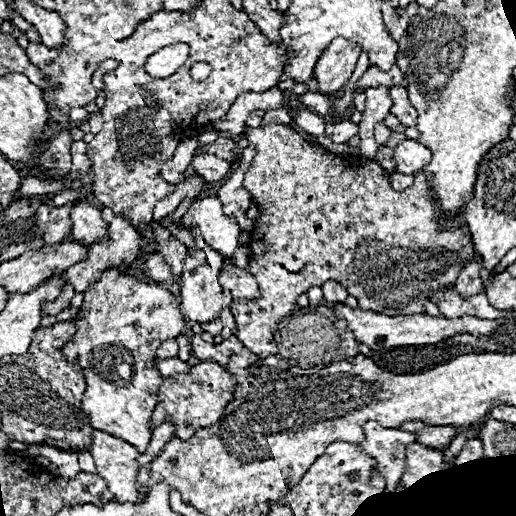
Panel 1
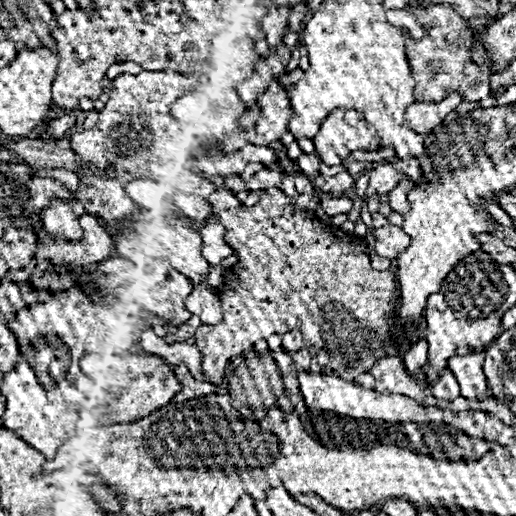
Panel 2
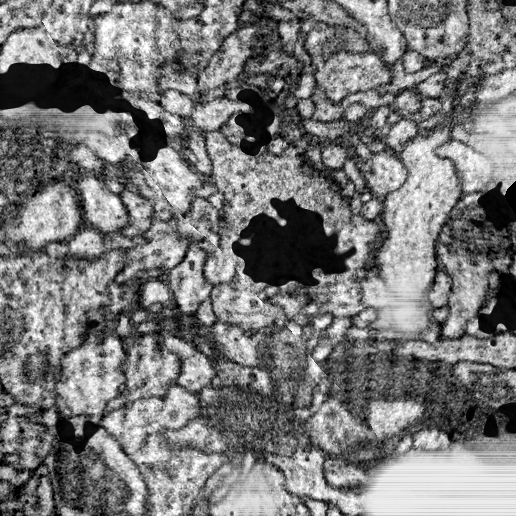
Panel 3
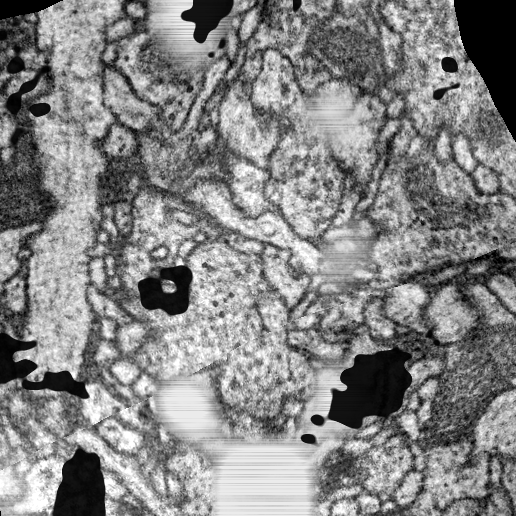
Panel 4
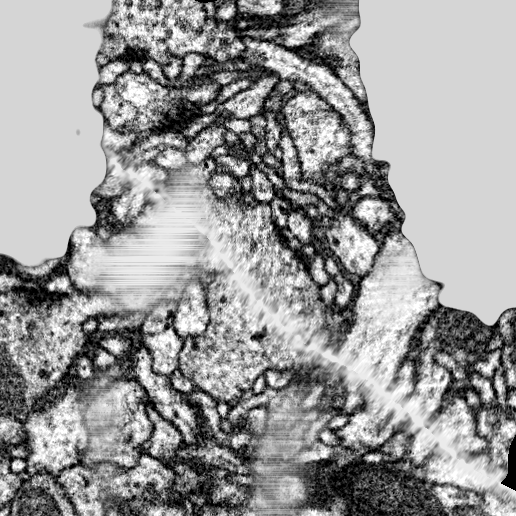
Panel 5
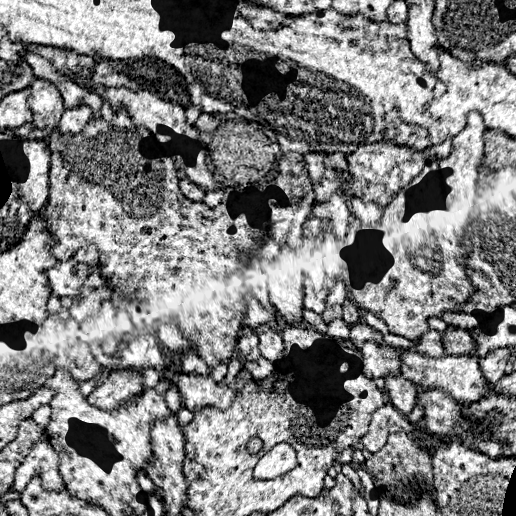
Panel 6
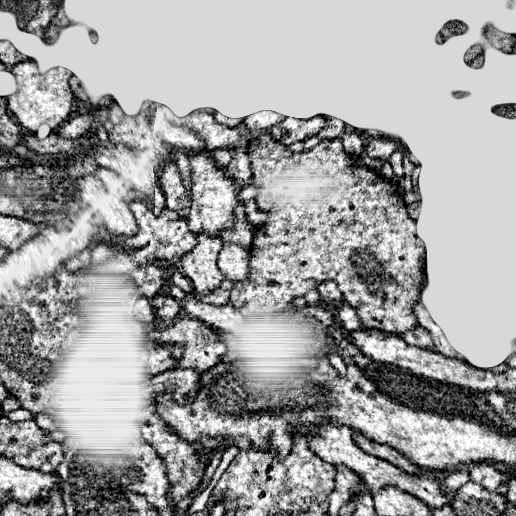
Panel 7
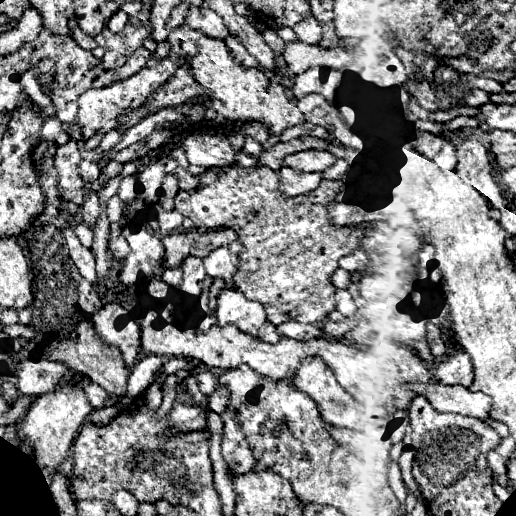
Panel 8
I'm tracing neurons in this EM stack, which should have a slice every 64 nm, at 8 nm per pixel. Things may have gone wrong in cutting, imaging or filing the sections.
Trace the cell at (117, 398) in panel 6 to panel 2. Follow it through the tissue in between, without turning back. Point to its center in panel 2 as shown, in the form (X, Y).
(344, 132)

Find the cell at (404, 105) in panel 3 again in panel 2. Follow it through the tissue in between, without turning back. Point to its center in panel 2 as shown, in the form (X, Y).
(385, 179)

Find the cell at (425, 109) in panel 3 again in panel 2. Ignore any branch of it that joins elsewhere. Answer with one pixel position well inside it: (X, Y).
(411, 168)

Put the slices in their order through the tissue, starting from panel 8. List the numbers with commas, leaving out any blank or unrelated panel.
8, 4, 5, 3, 7, 2, 1, 6

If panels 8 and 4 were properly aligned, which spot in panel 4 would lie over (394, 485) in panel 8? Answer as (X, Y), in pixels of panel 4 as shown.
(240, 50)

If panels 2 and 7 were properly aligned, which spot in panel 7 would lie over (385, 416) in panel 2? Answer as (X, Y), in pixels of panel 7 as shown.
(458, 380)

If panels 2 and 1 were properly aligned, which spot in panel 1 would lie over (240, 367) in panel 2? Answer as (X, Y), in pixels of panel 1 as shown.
(287, 330)

